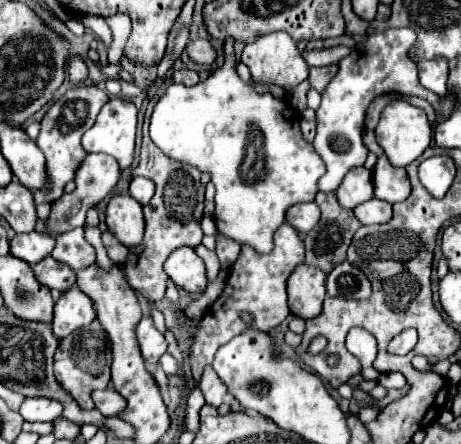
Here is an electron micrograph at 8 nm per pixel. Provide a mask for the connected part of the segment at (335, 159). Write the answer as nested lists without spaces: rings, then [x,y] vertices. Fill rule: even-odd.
[[[409,27],[385,29],[381,33],[367,35],[365,41],[353,47],[349,61],[339,61],[339,71],[321,93],[321,105],[317,109],[317,135],[313,147],[327,165],[327,173],[319,179],[319,191],[335,191],[349,169],[365,163],[369,149],[363,145],[361,137],[365,127],[365,113],[373,97],[397,91],[403,95],[417,95],[435,101],[435,95],[421,87],[417,65],[409,57],[409,49],[413,47],[415,39],[417,35]],[[355,57],[357,61],[353,61]]]

